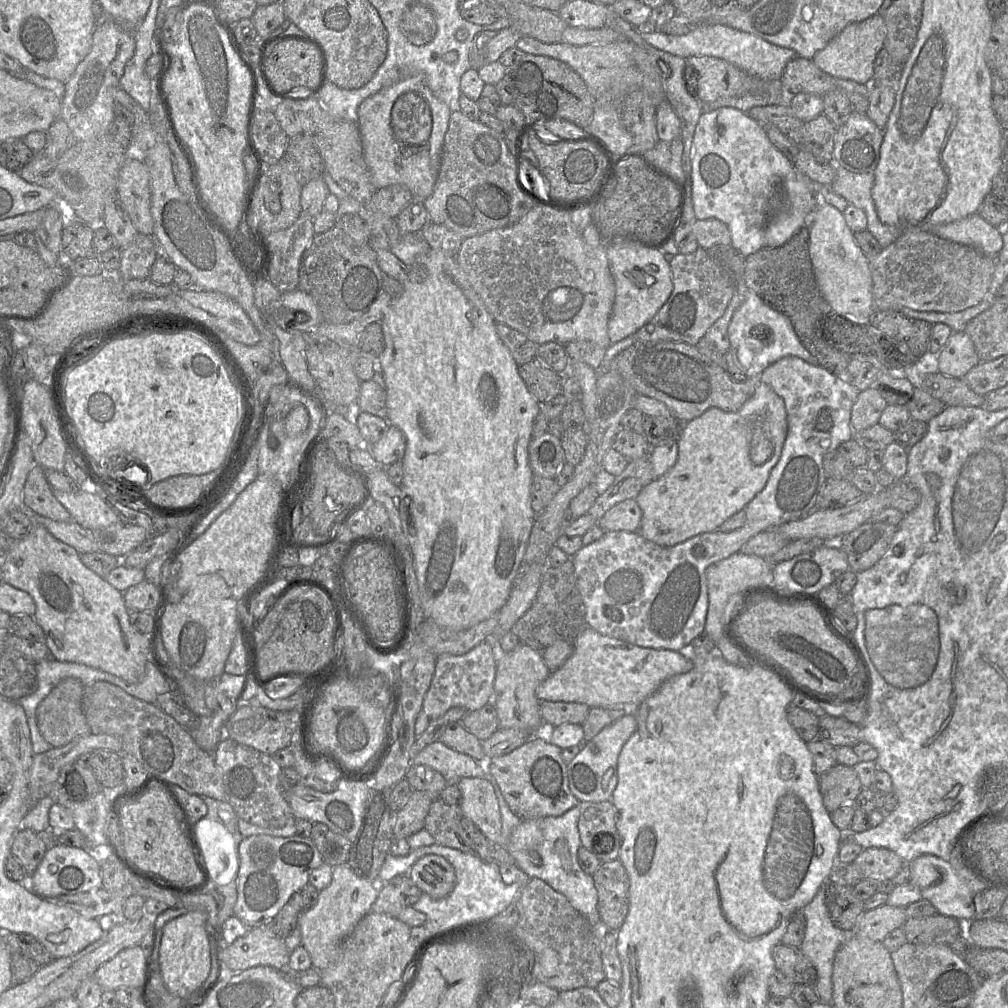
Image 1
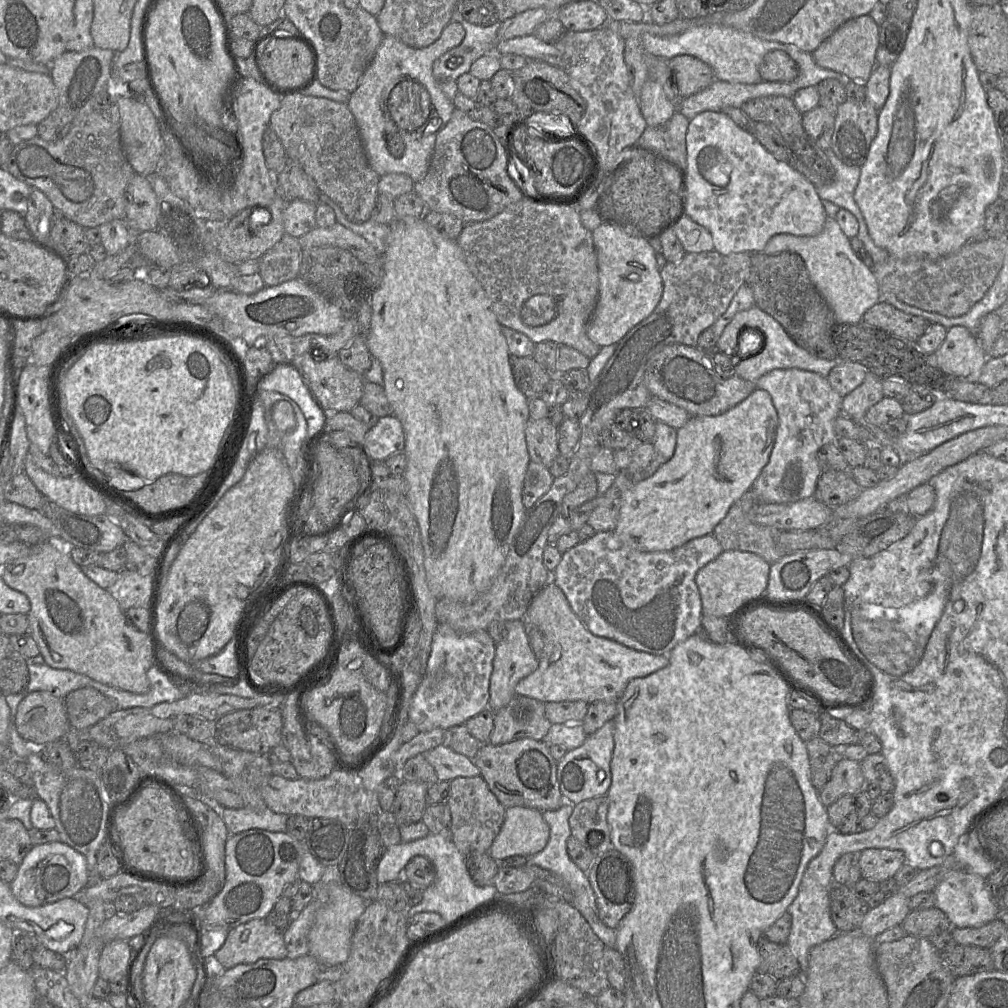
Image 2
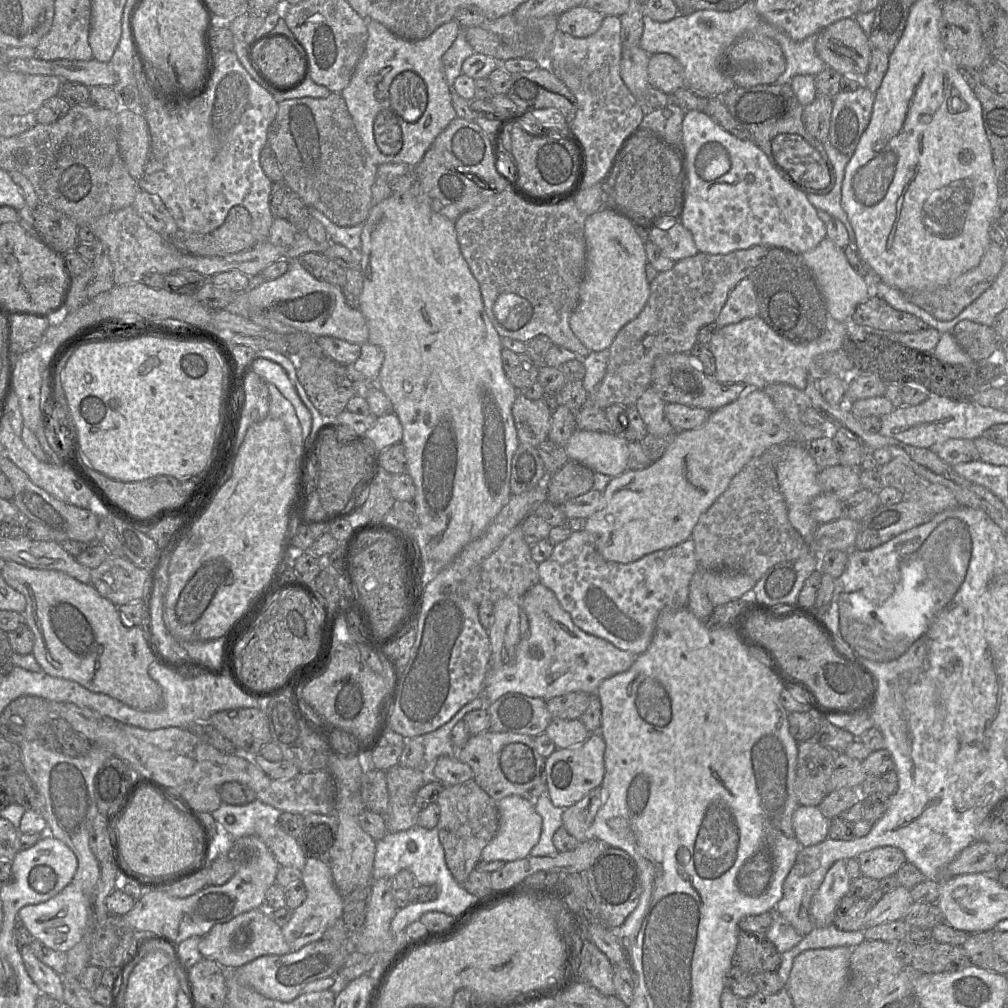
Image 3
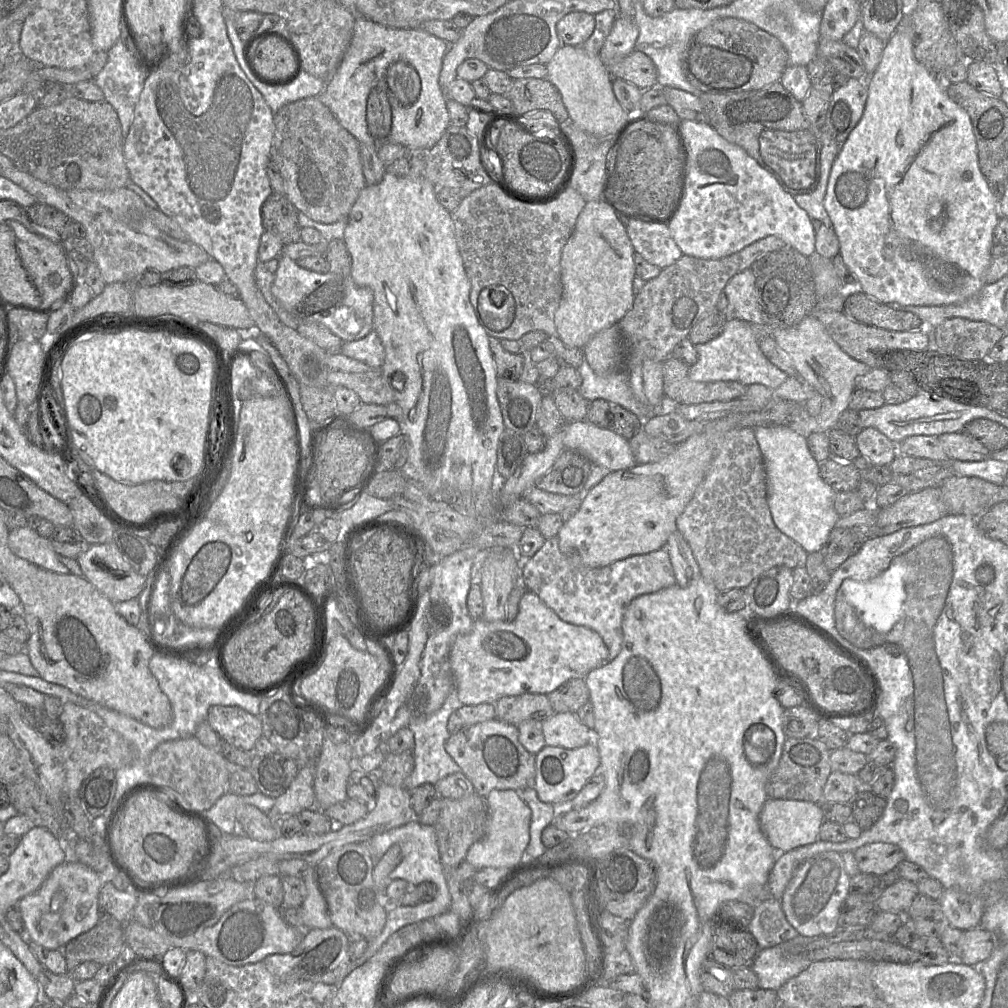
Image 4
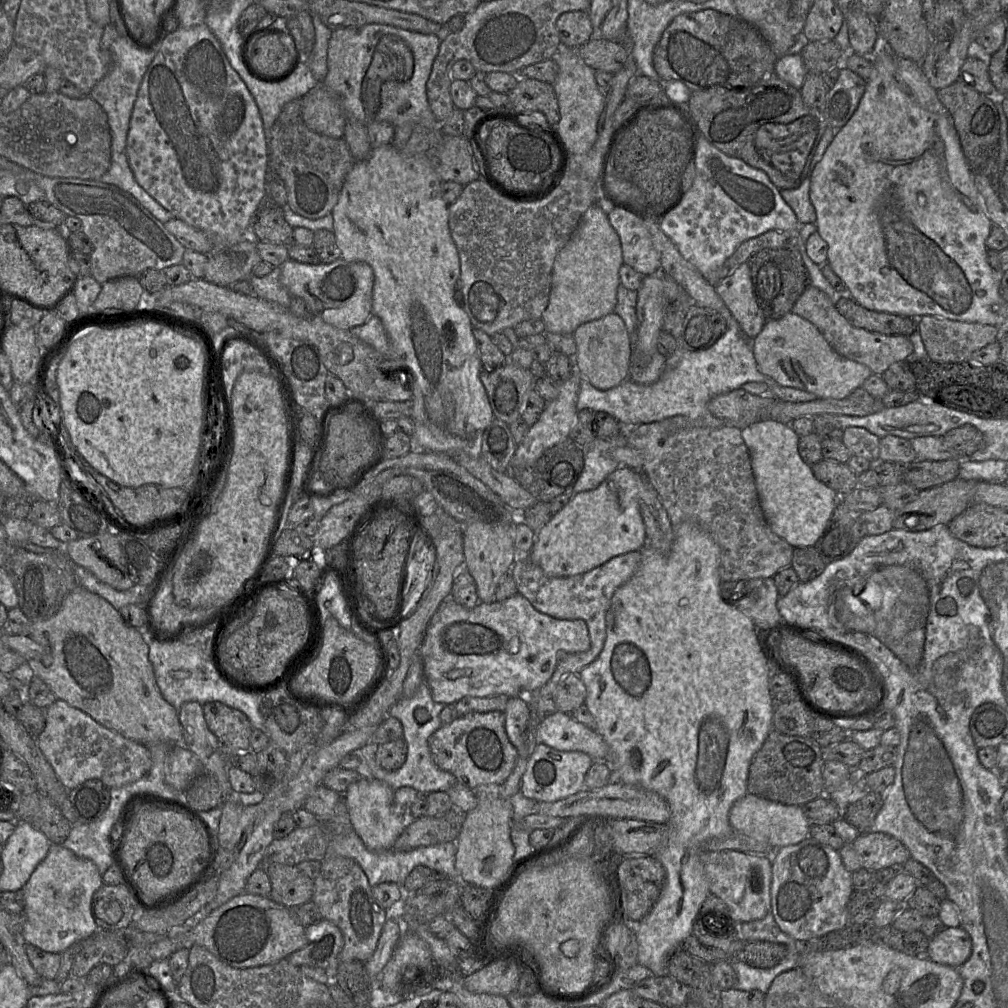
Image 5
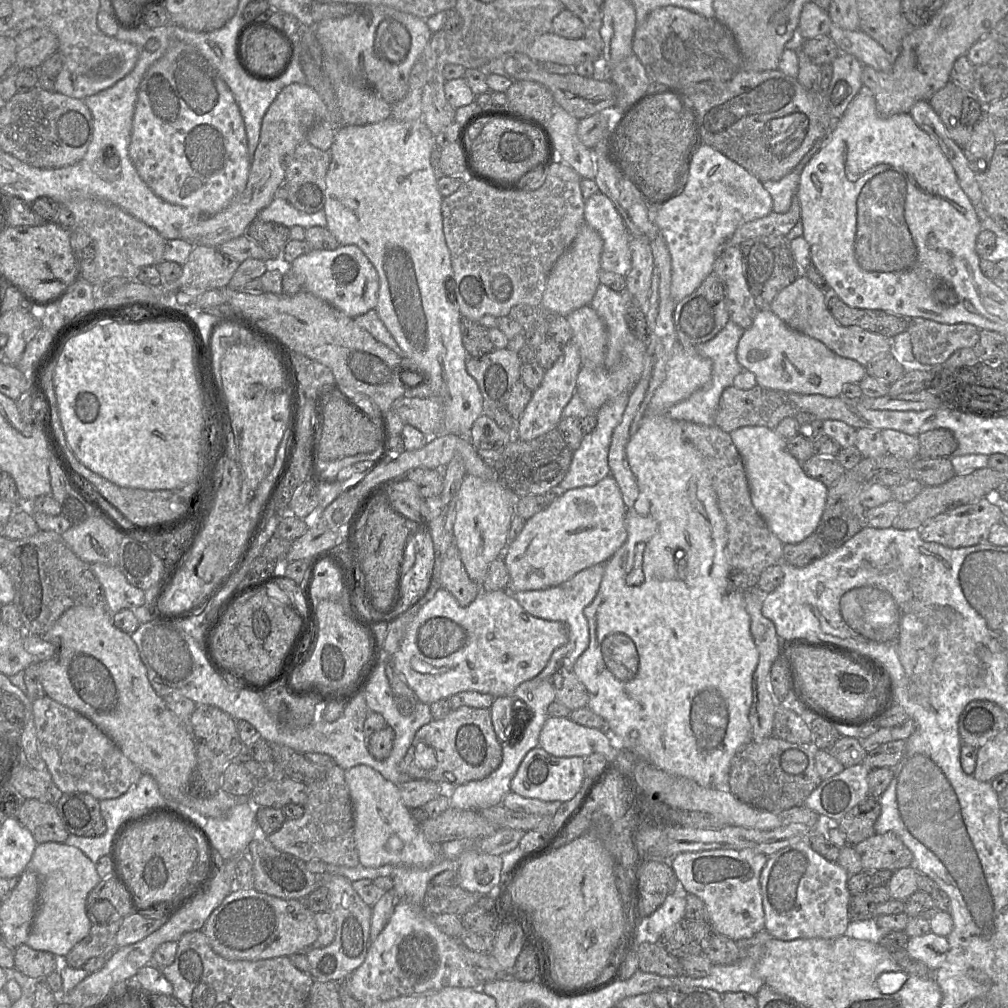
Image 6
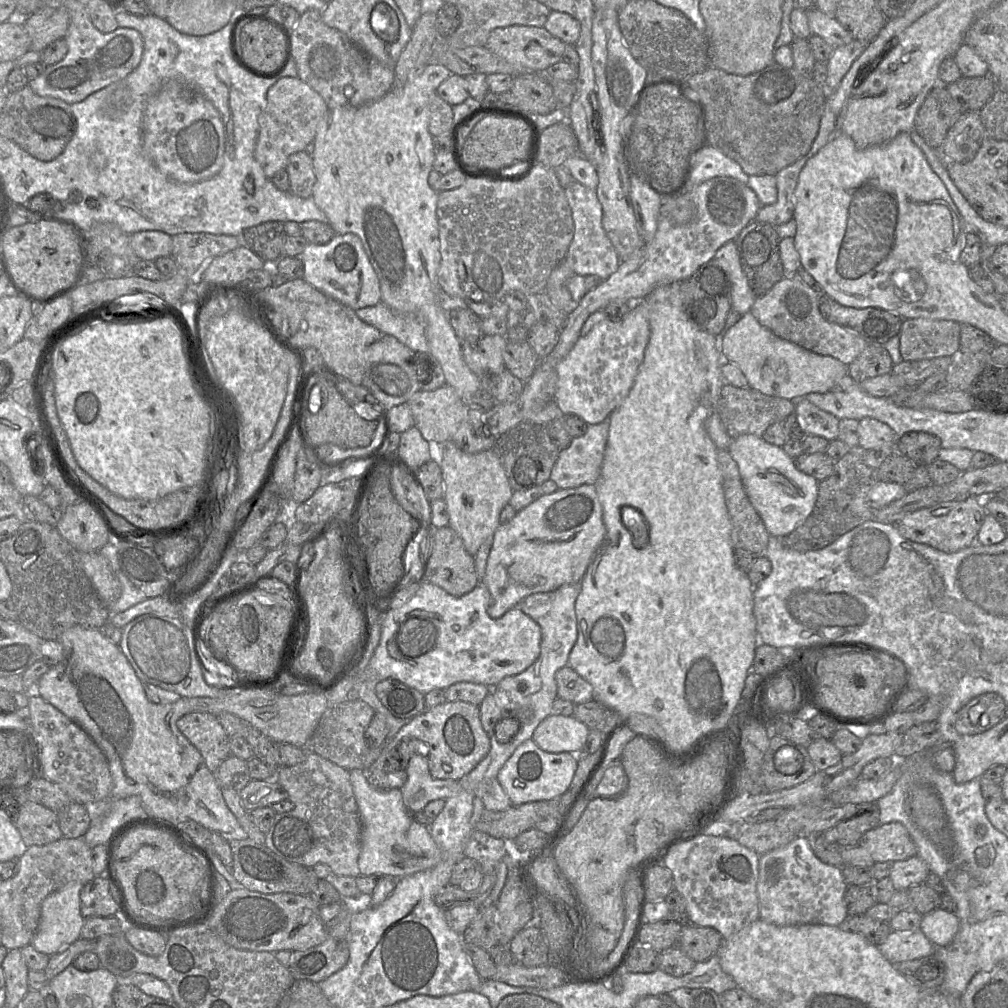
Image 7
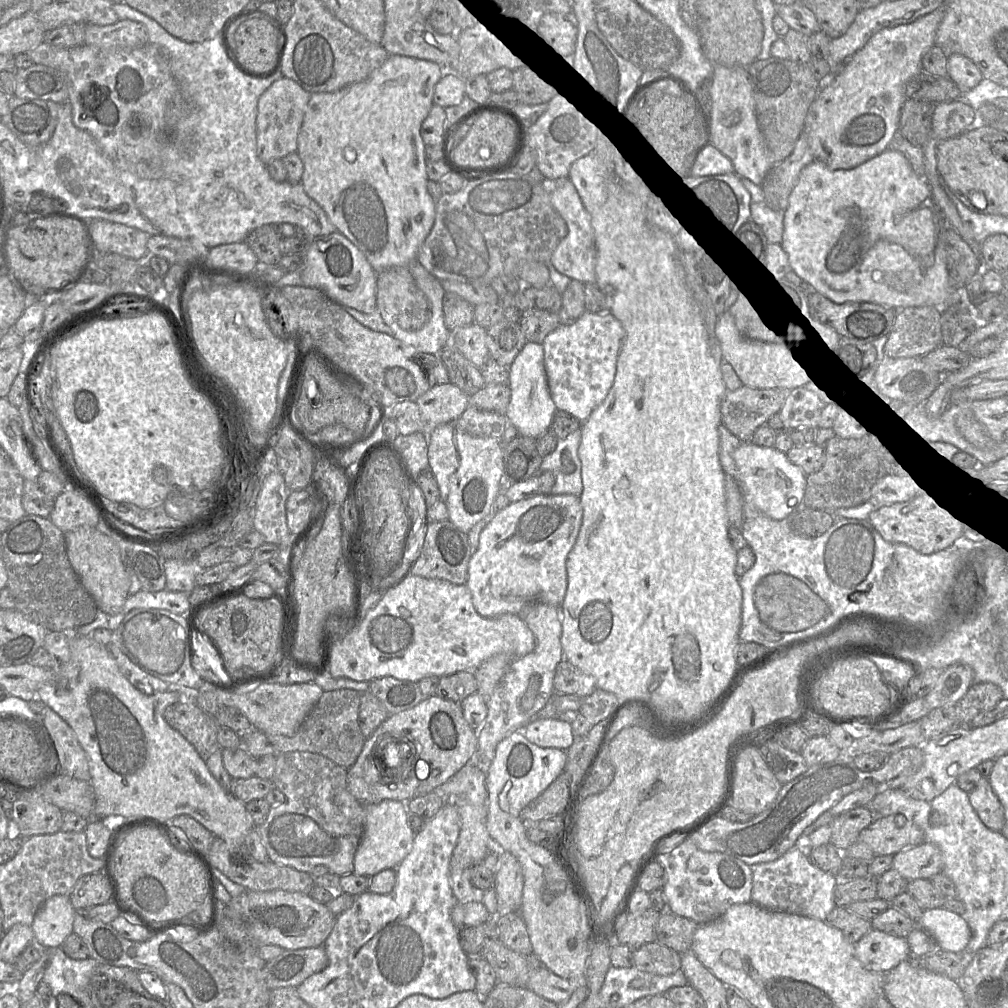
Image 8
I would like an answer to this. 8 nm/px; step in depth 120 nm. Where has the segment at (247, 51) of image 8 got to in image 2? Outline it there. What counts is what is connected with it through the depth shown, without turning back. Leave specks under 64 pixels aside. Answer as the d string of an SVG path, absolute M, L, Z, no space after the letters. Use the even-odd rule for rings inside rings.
M290 39L264 41L258 49L258 62L271 82L280 89L308 84L315 71L312 51Z

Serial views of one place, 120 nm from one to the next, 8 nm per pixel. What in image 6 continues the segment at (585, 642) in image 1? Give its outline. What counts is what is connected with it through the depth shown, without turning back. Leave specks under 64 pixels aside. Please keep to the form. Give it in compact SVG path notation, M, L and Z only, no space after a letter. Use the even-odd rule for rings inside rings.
M440 587L420 608L391 659L403 681L427 705L463 691L487 693L495 698L512 697L521 683L536 677L546 667L554 650L565 645L568 639L569 628L565 623L527 613L508 590L481 590L472 603L463 607L449 591Z

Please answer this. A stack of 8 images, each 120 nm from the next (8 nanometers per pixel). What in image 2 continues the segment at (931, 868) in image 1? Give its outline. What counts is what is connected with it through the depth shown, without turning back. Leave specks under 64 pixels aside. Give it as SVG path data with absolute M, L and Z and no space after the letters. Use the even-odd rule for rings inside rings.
M964 870L949 872L932 893L934 906L946 915L953 928L980 927L998 918L1002 912L991 894L987 879Z

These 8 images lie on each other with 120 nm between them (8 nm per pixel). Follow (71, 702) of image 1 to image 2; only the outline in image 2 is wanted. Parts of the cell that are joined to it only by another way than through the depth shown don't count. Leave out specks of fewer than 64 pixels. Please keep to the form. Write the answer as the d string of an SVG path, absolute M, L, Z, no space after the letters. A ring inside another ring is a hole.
M48 691L26 695L17 707L13 724L24 740L37 744L64 740L71 728L64 698Z

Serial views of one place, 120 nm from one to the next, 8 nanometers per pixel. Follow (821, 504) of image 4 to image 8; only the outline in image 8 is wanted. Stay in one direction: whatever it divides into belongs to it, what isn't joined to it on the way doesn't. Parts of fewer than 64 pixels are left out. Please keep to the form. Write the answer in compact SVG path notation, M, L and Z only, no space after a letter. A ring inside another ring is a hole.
M748 441L741 443L734 451L733 458L744 500L750 501L764 515L782 520L802 506L806 474L791 463L785 453L774 447L760 447Z

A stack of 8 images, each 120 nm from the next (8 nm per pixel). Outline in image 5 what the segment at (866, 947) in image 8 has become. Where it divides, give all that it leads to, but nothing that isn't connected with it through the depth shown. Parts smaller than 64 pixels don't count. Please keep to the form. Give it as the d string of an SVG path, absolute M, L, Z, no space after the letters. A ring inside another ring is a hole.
M961 927L946 928L930 939L926 957L953 968L960 967L970 957L972 941Z

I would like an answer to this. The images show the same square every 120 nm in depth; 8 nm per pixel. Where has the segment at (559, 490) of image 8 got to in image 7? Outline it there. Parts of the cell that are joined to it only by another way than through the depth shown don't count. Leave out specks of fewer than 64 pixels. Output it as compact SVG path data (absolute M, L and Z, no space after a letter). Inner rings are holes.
M608 419L588 425L585 434L573 438L571 444L560 451L550 475L550 479L559 489L576 488L597 482L608 433Z

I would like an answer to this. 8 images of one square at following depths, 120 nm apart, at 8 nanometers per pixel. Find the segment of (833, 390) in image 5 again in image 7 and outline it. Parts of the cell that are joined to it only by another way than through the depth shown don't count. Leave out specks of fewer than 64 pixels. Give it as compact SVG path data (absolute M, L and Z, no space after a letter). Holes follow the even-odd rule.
M749 312L723 334L720 342L720 354L743 372L750 388L765 395L796 401L810 393L826 393L832 390L834 384L848 375L848 366L839 360L811 352L797 344L776 336L771 330L762 326Z

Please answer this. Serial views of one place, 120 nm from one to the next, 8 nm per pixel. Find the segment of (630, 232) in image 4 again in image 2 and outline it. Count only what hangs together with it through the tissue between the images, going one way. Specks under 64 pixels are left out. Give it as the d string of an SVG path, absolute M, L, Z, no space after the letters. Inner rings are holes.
M687 215L673 228L686 254L701 253L714 250L711 233L694 222Z

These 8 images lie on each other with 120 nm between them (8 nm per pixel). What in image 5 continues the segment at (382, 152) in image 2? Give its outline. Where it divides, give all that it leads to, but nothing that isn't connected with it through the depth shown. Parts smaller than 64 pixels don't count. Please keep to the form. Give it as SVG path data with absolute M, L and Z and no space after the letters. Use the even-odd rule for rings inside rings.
M366 24L332 31L327 53L328 73L323 82L301 98L302 121L310 130L335 139L343 138L348 116L353 116L365 126L373 122L387 122L393 127L418 124L431 132L441 132L441 123L431 111L426 93L426 83L440 42L440 37L434 34L384 24Z

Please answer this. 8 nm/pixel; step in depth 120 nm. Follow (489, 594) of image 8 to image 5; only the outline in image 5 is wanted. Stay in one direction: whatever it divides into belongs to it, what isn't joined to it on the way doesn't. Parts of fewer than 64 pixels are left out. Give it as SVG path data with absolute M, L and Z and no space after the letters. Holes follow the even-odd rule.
M619 466L596 489L575 494L551 520L536 532L529 559L552 577L583 574L613 557L646 546L639 492L648 480L642 471Z

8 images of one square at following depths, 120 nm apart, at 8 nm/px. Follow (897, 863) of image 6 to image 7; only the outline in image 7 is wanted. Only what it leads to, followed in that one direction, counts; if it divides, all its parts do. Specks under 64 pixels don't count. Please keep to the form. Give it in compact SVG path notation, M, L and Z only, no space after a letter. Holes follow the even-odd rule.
M900 822L881 824L863 834L858 845L865 848L875 862L895 862L917 855L917 847Z

